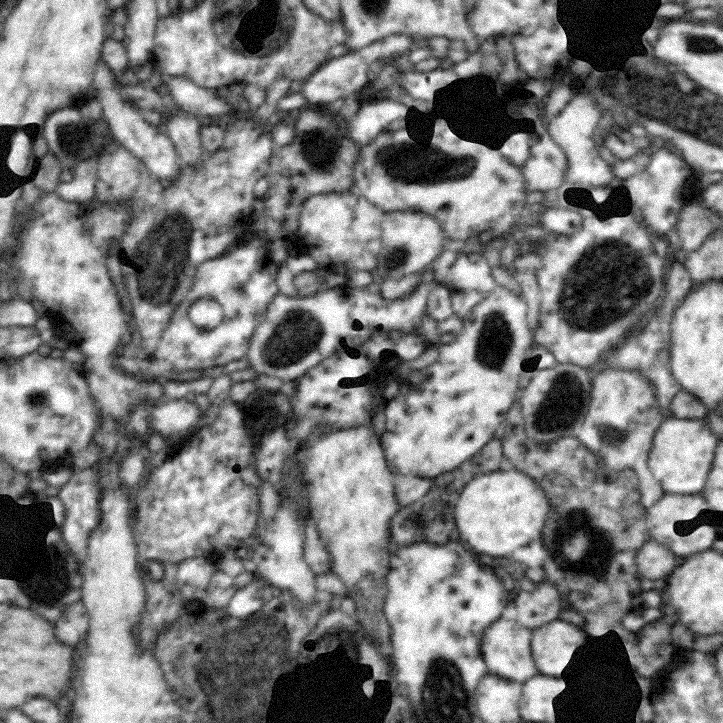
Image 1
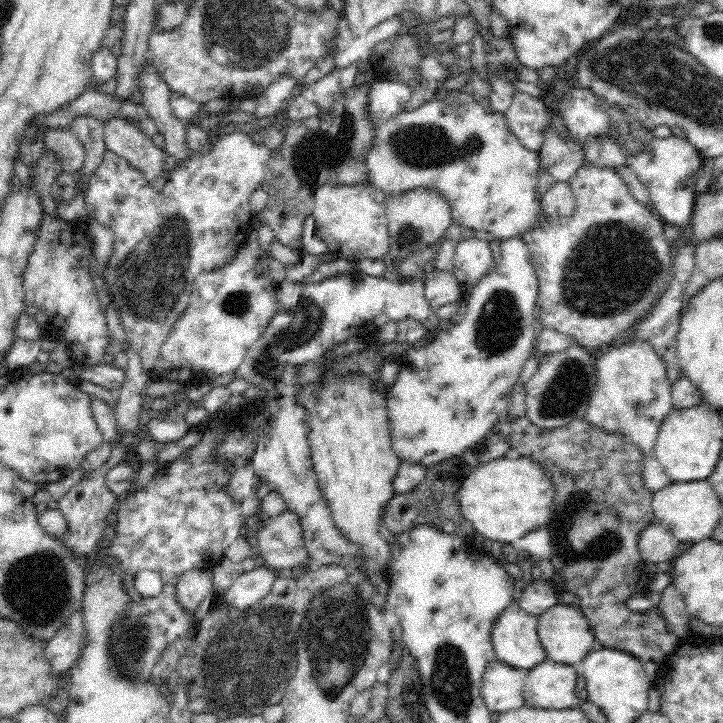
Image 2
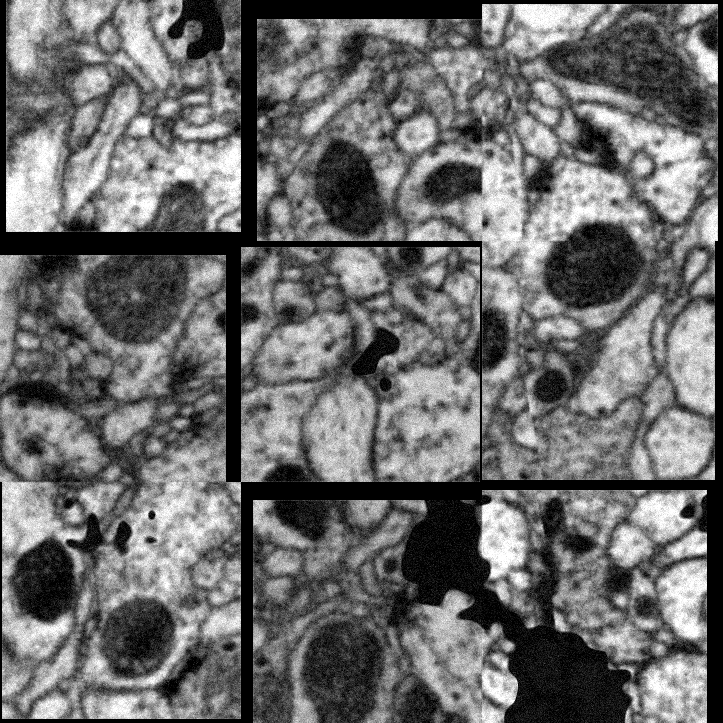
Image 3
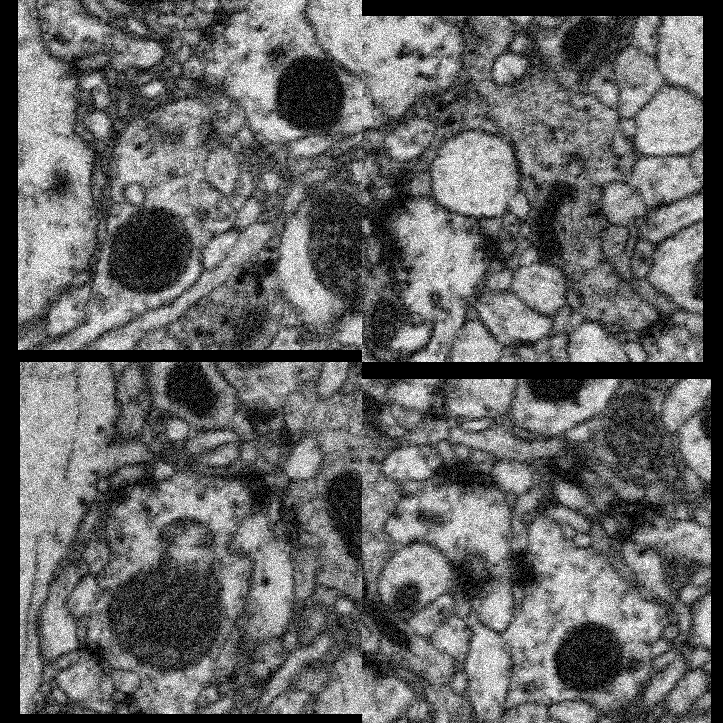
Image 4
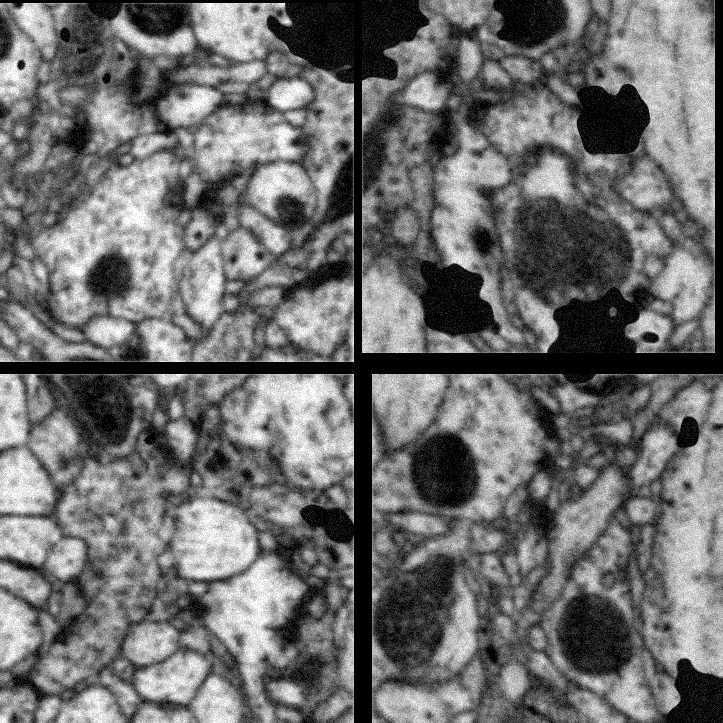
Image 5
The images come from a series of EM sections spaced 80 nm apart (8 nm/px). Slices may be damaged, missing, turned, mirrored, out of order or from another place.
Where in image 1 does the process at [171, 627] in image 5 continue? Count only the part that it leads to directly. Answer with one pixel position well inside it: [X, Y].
[558, 649]

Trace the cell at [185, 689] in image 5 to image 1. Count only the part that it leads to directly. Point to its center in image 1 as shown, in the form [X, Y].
[505, 646]

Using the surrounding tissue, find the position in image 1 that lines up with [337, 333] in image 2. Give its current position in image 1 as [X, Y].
[332, 347]

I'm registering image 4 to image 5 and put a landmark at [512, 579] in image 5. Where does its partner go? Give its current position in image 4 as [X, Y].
[240, 194]

